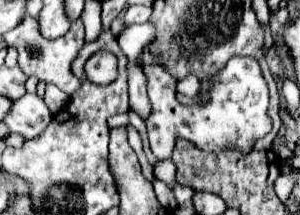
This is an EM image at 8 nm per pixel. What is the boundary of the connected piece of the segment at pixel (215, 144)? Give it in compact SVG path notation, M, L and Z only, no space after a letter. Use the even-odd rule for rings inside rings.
M151 44L141 50L137 62L147 76L147 94L149 94L153 114L149 114L149 120L145 124L147 124L147 134L149 134L149 146L151 146L151 150L155 148L153 154L159 160L171 158L177 136L195 142L197 148L203 148L209 152L219 152L223 148L247 150L257 138L265 136L271 130L271 118L267 116L267 106L269 106L267 82L265 82L255 58L233 56L233 60L229 60L225 70L219 72L217 84L211 90L209 104L195 106L195 108L183 106L175 100L177 80L151 54ZM157 148L165 148L165 156L157 154Z

